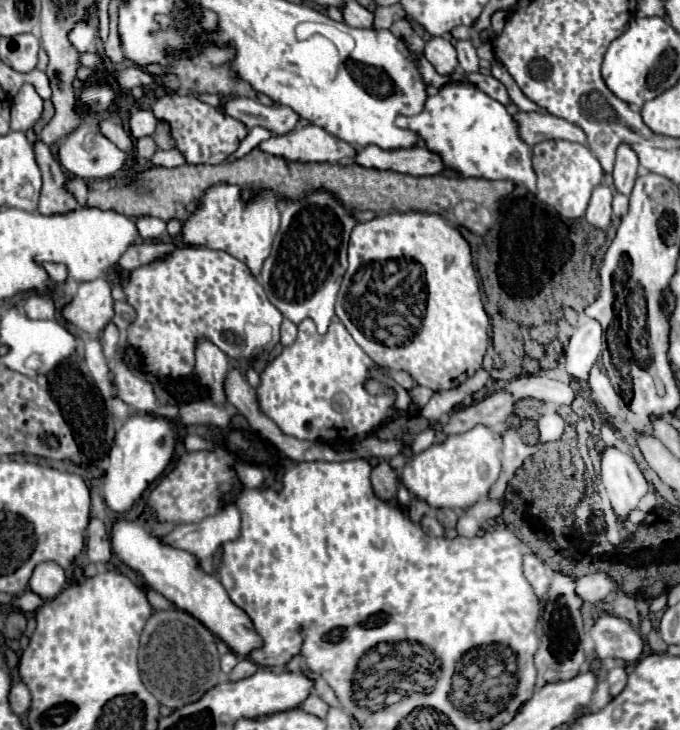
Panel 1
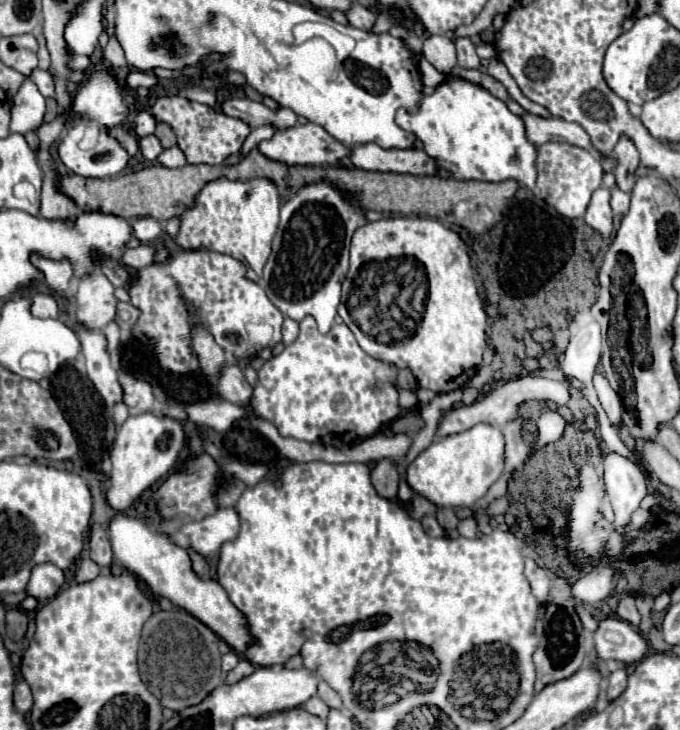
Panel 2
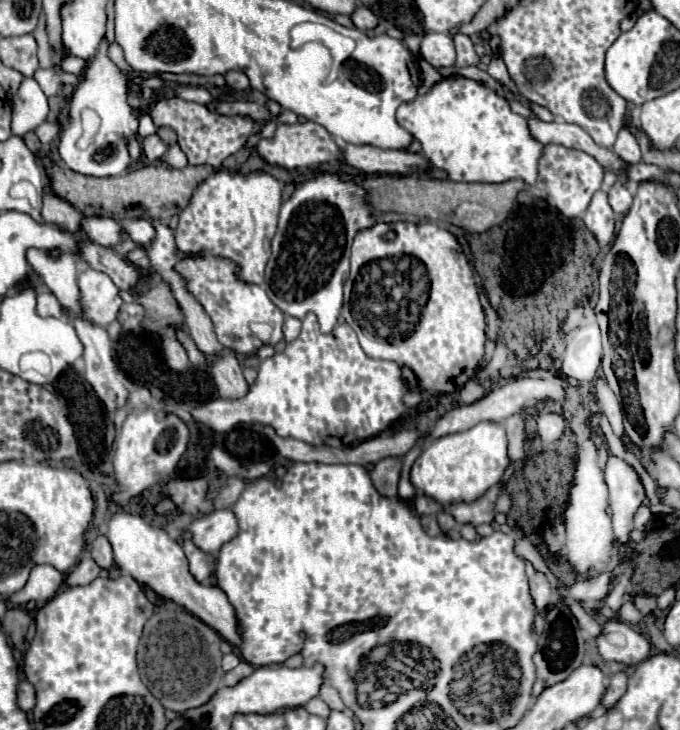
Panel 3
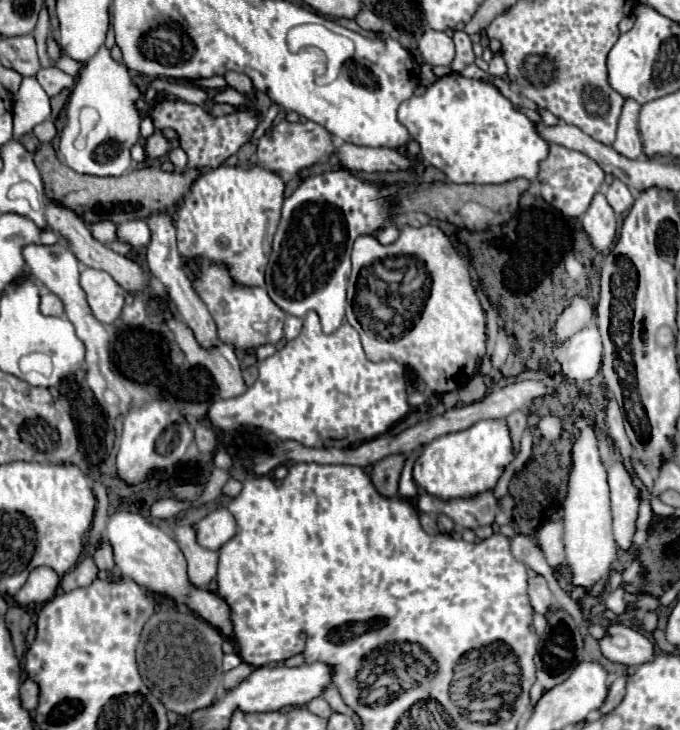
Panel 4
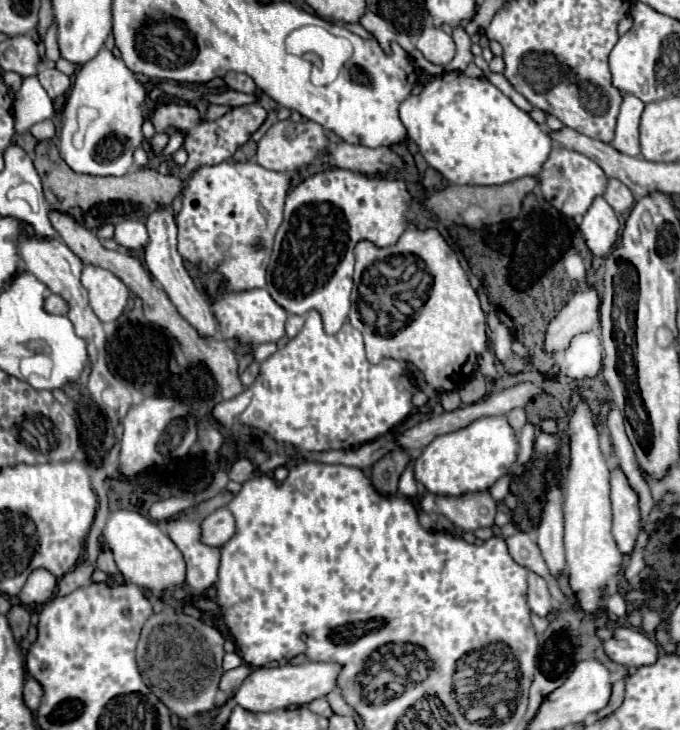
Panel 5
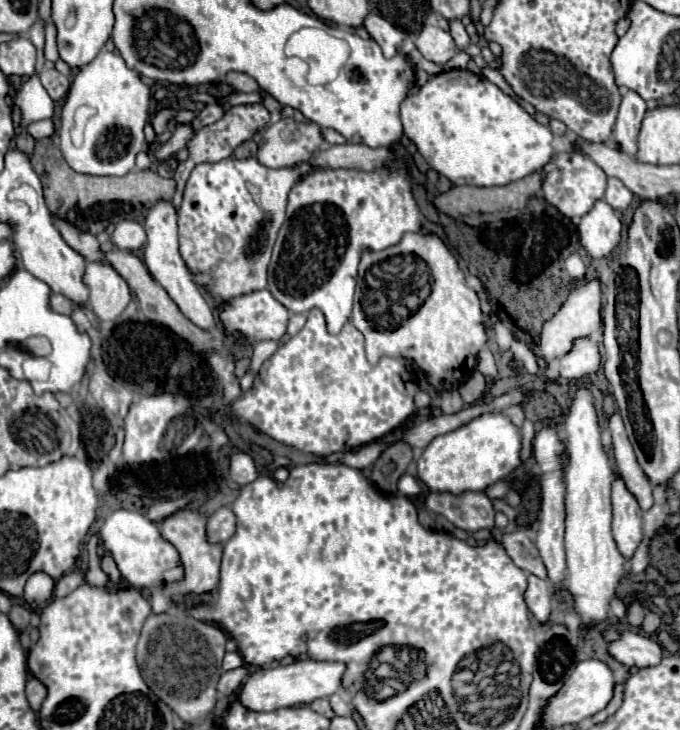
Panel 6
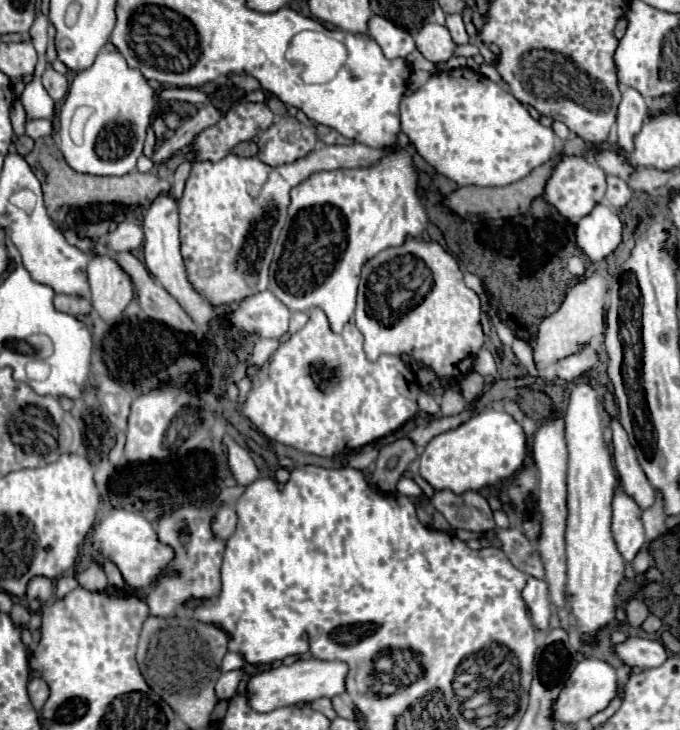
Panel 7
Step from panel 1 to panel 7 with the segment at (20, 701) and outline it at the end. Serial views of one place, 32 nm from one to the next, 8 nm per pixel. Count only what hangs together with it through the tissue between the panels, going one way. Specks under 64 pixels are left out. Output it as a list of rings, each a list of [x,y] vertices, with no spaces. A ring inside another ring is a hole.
[[[38,674],[32,676],[32,680],[30,680],[30,684],[28,684],[28,694],[30,694],[30,698],[32,698],[34,708],[36,708],[38,712],[42,712],[46,700],[48,700],[48,684],[44,682],[42,676],[38,676]]]

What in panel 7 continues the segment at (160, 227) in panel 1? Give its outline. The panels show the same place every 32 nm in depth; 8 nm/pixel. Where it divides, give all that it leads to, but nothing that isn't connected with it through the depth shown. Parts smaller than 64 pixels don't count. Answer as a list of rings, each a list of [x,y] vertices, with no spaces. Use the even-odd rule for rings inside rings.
[[[122,222],[114,232],[106,236],[106,246],[112,252],[132,252],[142,244],[142,240],[144,240],[144,232],[138,224]]]

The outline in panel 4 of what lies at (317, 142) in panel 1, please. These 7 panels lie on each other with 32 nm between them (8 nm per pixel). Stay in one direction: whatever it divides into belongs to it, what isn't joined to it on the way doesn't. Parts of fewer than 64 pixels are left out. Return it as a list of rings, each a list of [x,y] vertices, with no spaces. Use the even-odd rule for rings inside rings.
[[[282,120],[276,126],[272,126],[272,130],[258,140],[256,162],[262,168],[268,168],[272,172],[296,174],[302,168],[308,168],[314,162],[328,158],[332,154],[334,154],[332,136],[320,124],[316,124],[316,122],[296,122],[296,124],[292,124],[288,120]]]

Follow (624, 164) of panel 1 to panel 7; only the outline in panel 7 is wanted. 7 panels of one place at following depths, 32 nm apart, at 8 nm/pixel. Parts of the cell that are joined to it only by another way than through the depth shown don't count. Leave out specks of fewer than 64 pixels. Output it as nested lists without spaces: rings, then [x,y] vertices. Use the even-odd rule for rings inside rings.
[[[636,88],[622,90],[622,102],[618,106],[618,120],[616,120],[616,142],[624,152],[630,152],[634,146],[634,136],[640,132],[648,114],[646,98],[636,92]]]

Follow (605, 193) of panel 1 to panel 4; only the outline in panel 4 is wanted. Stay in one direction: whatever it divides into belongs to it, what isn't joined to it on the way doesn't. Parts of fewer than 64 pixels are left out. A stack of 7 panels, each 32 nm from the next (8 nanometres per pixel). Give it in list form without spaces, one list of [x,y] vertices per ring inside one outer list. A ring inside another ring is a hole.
[[[604,194],[594,196],[590,208],[586,210],[586,214],[582,218],[582,228],[588,234],[590,244],[598,254],[604,254],[612,248],[612,244],[616,240],[618,222],[616,222],[616,214],[614,214],[612,206],[606,202]]]

